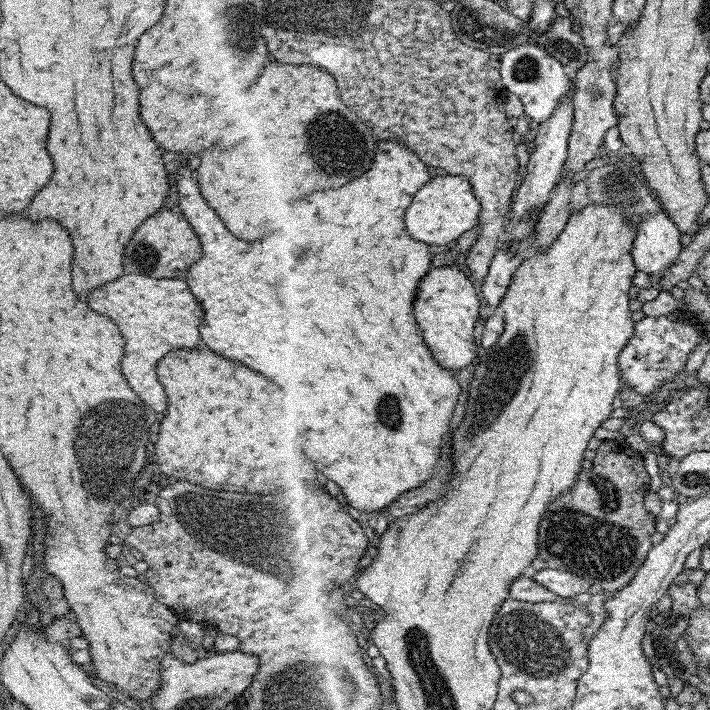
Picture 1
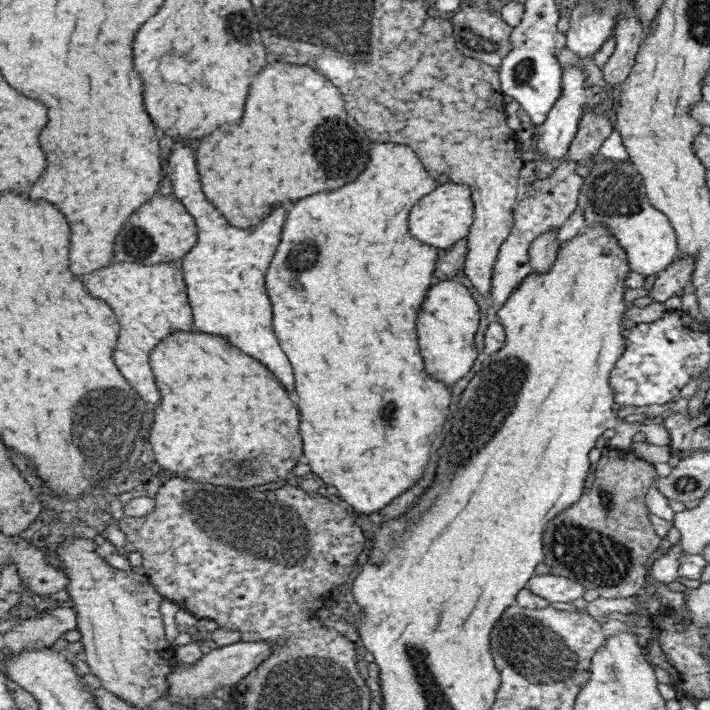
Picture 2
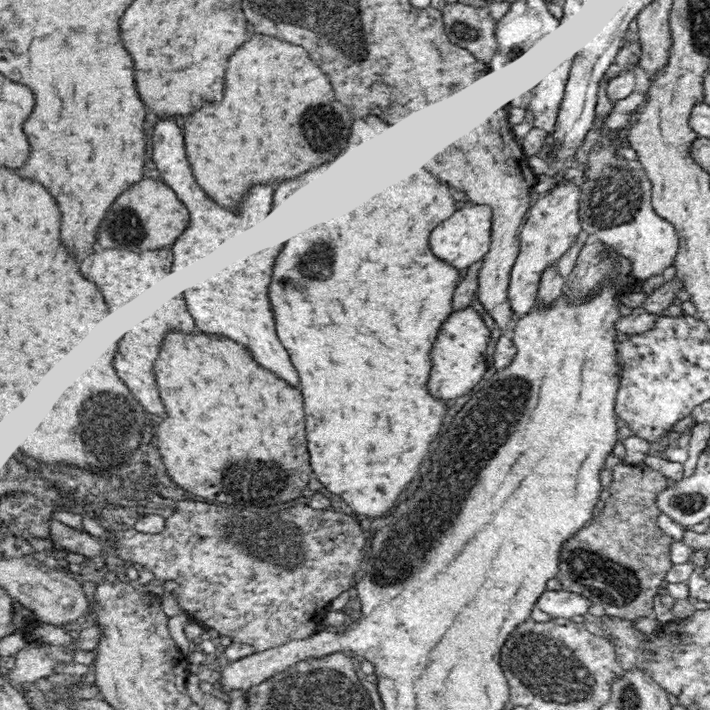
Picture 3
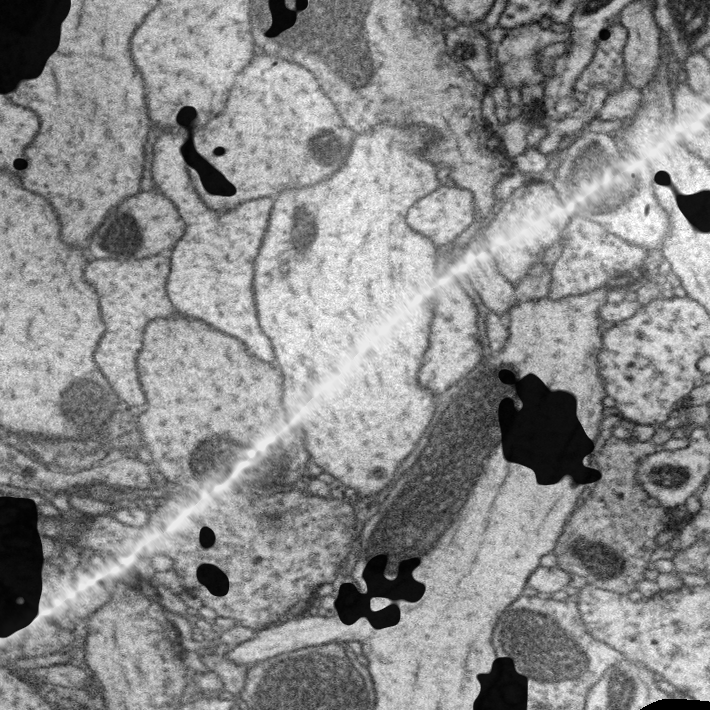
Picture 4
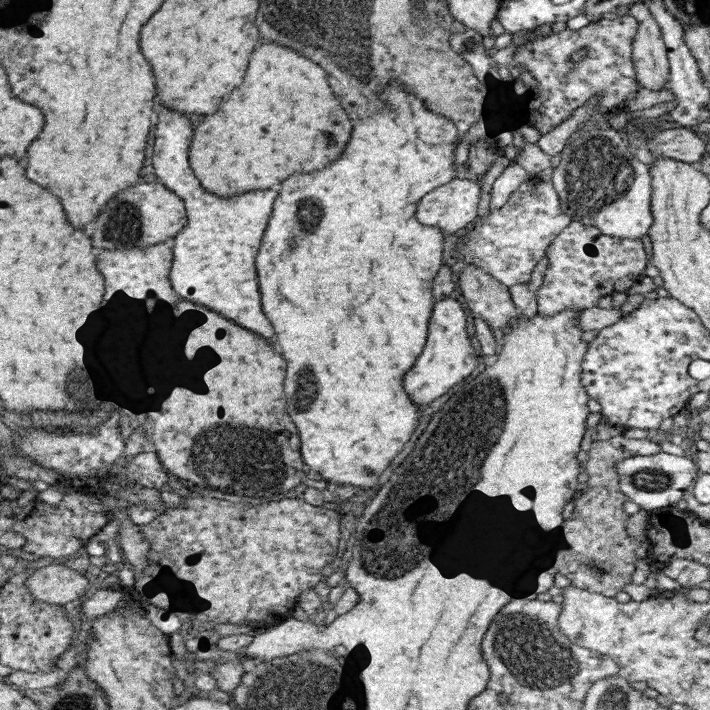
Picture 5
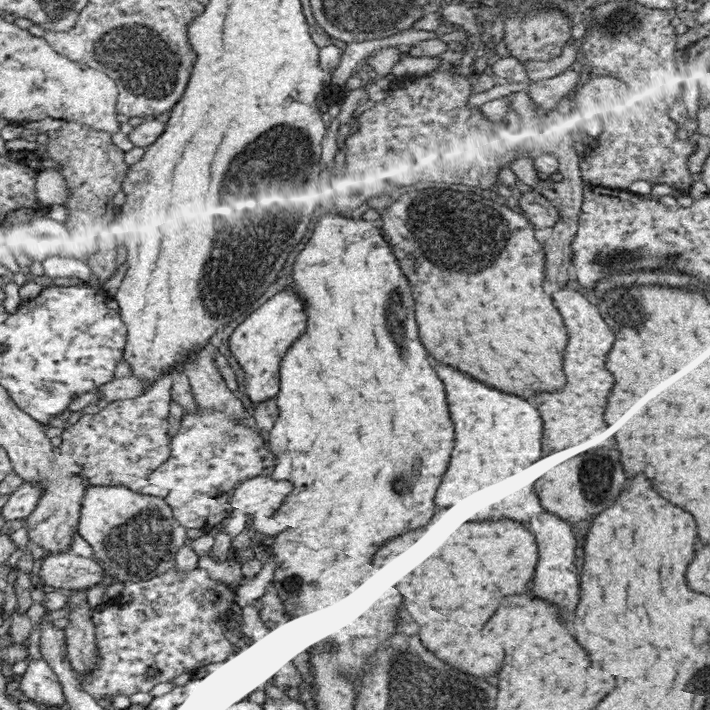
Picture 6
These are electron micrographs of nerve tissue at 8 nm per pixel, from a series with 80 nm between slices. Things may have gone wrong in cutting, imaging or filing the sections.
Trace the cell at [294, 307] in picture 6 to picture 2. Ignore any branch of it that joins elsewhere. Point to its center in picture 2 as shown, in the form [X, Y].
[447, 325]

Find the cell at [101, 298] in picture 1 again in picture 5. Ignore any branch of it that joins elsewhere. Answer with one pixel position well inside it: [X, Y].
[138, 279]

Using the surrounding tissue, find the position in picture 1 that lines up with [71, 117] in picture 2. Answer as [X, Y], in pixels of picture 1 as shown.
[72, 124]

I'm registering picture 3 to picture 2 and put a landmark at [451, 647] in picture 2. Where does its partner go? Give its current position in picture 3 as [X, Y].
[462, 662]

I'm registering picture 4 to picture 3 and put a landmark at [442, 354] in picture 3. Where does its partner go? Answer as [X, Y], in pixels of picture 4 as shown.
[436, 333]

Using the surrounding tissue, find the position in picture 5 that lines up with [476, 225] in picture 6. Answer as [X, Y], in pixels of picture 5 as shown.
[216, 461]

